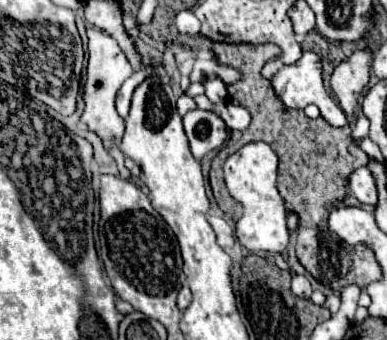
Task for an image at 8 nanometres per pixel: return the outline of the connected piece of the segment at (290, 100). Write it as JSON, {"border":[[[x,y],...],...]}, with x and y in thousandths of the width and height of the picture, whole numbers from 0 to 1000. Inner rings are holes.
{"border":[[[783,150],[778,174],[773,174],[767,185],[747,191],[747,197],[731,197],[731,203],[705,226],[700,244],[705,244],[711,274],[721,279],[721,291],[726,291],[742,315],[752,315],[752,321],[788,321],[788,309],[809,303],[809,309],[819,309],[819,315],[835,326],[829,344],[835,344],[850,368],[860,368],[860,374],[891,374],[891,368],[902,368],[902,356],[897,356],[891,332],[876,326],[871,303],[866,303],[866,297],[850,285],[850,274],[840,268],[829,215],[835,215],[829,168],[824,168],[819,156],[809,156],[809,150]]]}

